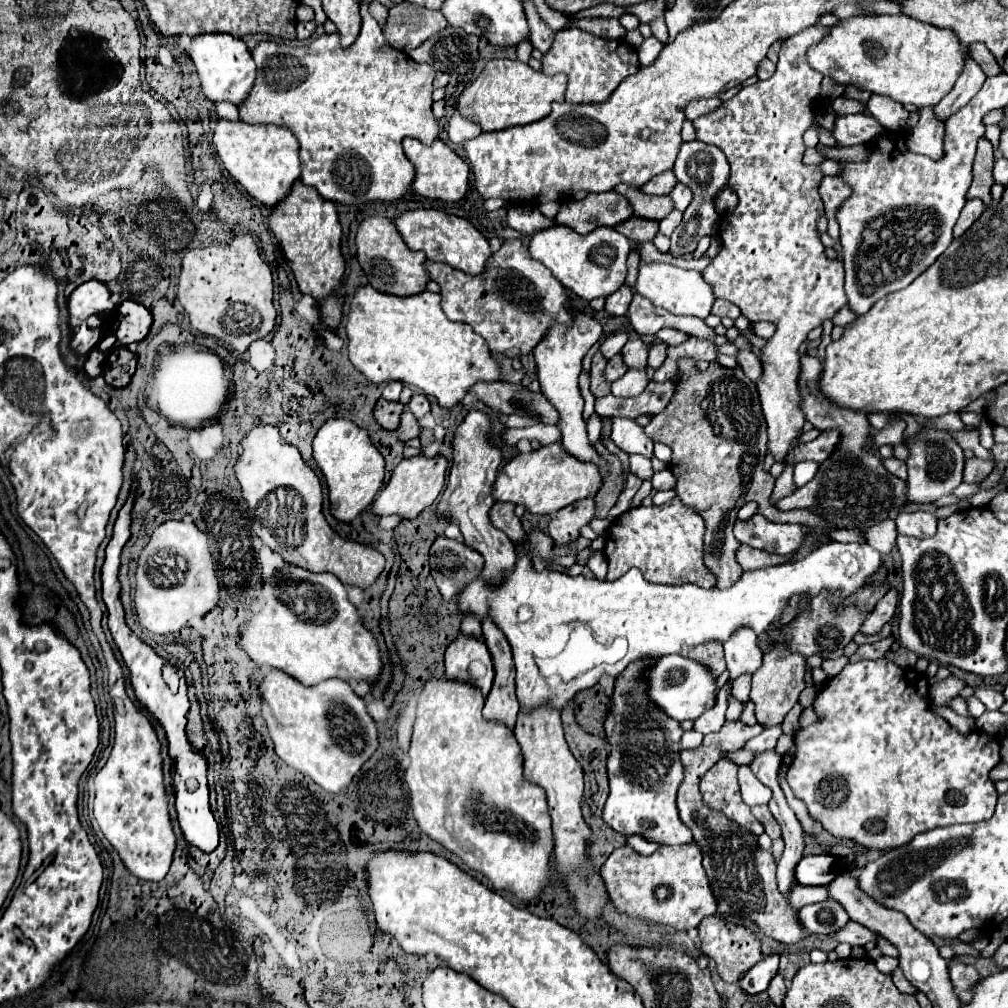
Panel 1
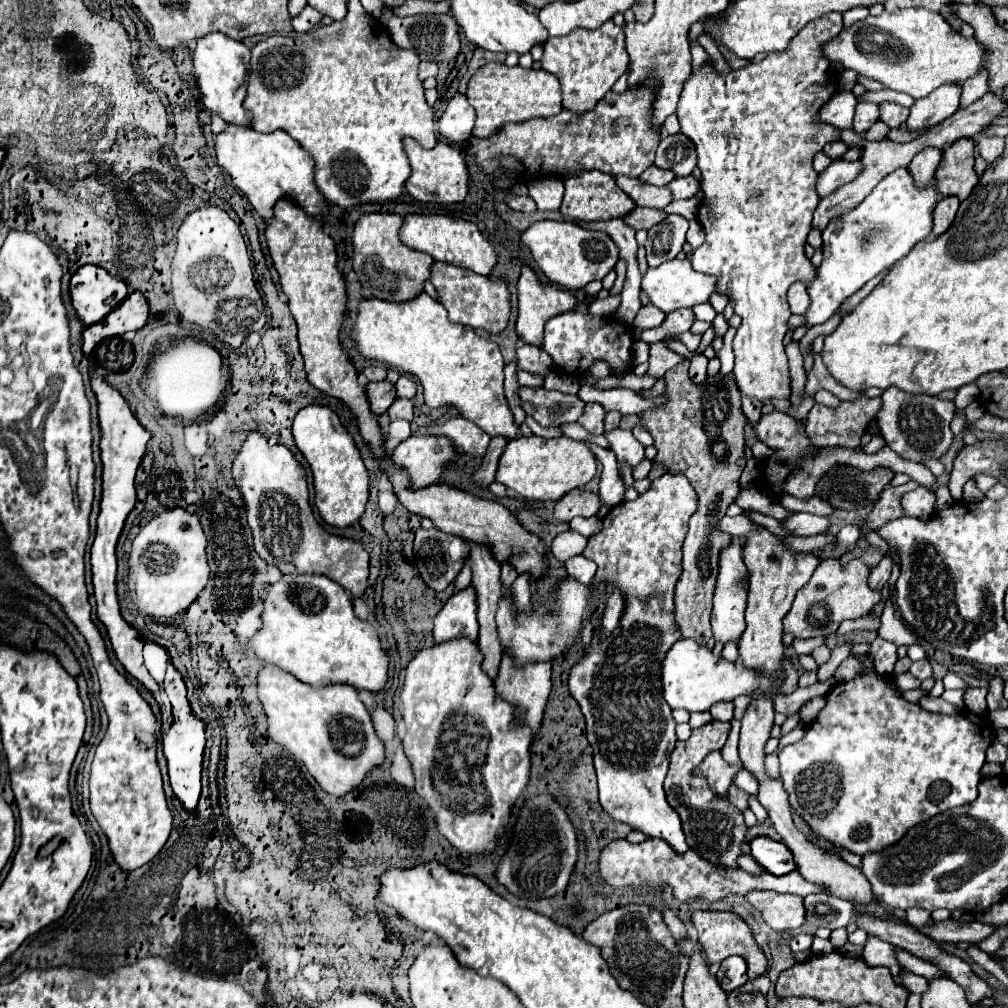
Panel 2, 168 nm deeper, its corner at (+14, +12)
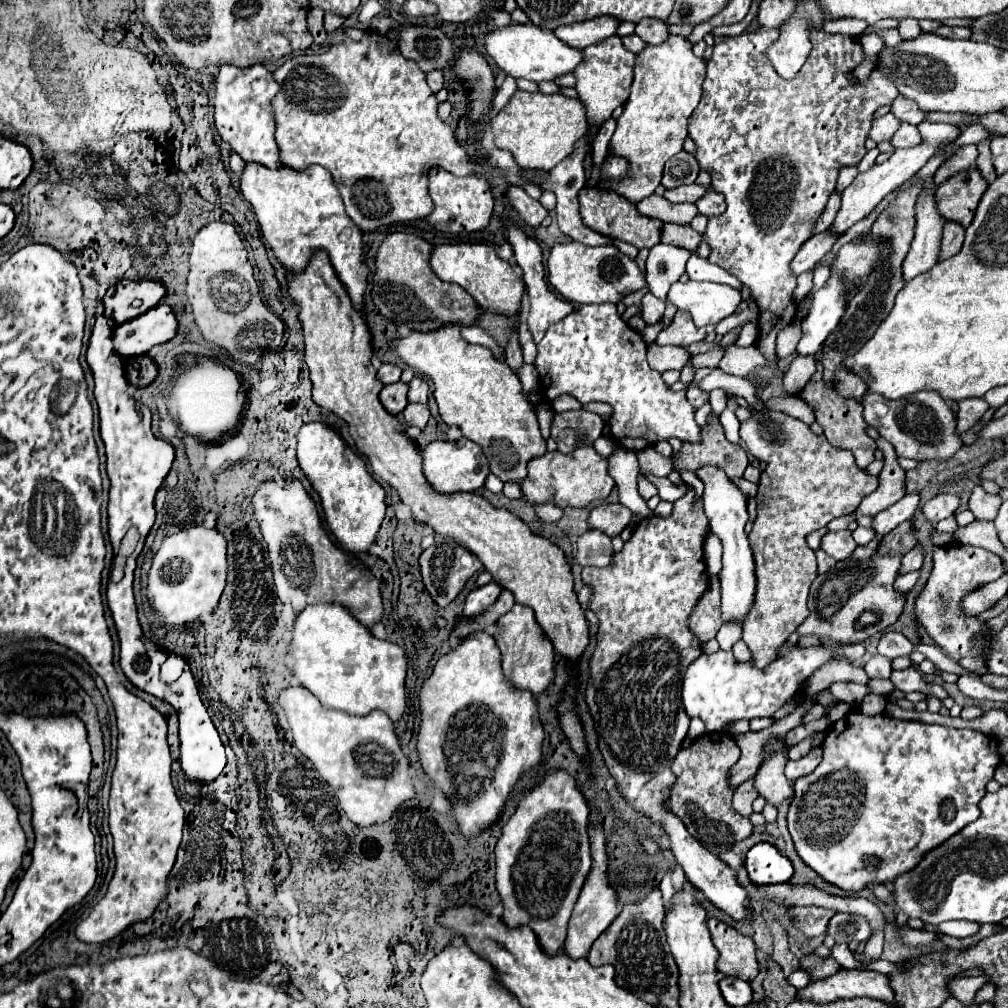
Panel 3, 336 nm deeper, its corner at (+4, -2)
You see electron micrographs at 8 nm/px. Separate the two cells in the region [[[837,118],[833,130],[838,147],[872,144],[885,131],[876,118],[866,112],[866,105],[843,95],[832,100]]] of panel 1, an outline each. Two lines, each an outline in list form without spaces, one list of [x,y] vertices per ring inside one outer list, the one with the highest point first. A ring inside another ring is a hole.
[[[843,95],[832,100],[831,107],[837,116],[858,114],[866,112],[866,105],[857,100],[846,98]]]
[[[870,113],[837,116],[833,130],[838,147],[872,144],[885,131]]]

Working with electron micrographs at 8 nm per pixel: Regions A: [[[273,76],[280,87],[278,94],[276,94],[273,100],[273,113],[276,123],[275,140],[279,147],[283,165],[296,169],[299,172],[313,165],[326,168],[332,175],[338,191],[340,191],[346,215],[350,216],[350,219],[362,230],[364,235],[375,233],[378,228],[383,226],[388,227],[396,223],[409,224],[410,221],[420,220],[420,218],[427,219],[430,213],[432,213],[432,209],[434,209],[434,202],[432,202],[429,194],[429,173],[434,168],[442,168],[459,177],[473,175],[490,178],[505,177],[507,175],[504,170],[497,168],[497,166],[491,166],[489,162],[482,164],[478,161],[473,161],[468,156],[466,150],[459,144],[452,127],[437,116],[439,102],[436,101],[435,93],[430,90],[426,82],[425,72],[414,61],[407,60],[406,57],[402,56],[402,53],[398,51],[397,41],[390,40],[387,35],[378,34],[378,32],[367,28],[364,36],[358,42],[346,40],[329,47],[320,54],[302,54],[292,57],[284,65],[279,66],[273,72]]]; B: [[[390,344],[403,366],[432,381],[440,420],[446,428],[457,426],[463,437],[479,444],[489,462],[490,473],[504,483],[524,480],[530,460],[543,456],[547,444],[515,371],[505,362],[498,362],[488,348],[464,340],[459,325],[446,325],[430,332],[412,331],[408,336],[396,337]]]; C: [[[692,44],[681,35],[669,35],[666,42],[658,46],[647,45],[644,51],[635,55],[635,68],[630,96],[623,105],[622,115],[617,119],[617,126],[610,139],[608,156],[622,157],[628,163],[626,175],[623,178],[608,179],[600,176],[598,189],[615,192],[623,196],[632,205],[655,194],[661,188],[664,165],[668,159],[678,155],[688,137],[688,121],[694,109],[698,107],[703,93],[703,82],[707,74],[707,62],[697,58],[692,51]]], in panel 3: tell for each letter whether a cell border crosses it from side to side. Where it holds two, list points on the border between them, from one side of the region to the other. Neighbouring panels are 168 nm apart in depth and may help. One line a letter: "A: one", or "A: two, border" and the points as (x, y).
A: one
B: one
C: one

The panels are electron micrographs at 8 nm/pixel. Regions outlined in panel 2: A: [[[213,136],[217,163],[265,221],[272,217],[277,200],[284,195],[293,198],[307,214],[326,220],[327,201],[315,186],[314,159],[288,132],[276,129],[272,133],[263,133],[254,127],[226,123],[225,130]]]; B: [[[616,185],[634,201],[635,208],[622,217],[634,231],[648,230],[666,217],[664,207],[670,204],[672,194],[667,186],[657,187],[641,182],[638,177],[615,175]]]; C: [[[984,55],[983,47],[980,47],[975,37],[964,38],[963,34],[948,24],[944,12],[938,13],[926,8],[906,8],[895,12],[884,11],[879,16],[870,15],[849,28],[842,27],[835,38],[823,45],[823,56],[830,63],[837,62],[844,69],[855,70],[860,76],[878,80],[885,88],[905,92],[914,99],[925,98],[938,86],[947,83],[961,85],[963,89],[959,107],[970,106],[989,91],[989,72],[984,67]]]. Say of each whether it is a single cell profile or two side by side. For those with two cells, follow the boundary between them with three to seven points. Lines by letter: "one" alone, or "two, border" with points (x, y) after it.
A: one
B: two, border (635, 206), (649, 206), (663, 209)
C: two, border (984, 69), (981, 68), (962, 85)

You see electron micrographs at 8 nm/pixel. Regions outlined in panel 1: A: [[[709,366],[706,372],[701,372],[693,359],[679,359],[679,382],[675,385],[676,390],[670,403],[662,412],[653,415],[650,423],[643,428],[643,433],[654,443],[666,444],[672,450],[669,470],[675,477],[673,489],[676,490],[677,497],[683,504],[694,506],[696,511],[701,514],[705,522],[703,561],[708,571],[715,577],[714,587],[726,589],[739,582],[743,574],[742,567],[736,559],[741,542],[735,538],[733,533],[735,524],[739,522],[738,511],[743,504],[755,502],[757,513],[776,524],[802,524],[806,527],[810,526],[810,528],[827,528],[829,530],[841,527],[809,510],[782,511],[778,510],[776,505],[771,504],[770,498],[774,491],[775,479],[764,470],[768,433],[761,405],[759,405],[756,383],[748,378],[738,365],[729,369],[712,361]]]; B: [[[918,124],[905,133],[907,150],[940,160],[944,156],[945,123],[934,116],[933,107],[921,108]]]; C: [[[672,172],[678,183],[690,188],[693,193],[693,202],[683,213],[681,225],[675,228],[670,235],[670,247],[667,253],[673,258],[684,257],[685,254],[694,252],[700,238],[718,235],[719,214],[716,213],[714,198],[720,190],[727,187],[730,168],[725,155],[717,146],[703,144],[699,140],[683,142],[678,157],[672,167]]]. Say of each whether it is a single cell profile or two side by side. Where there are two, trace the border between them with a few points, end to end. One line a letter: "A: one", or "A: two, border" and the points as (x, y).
A: one
B: one
C: one

